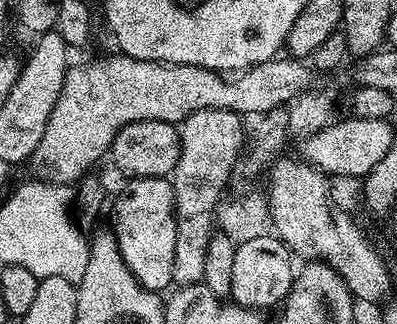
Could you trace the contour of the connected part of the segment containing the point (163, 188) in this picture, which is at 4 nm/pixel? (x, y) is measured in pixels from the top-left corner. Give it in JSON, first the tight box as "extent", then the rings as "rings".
{"extent":[111,178,175,291],"rings":[[[131,178],[124,184],[126,186],[122,188],[121,195],[113,206],[111,223],[119,252],[143,288],[168,291],[174,285],[175,268],[173,183],[169,178]]]}

